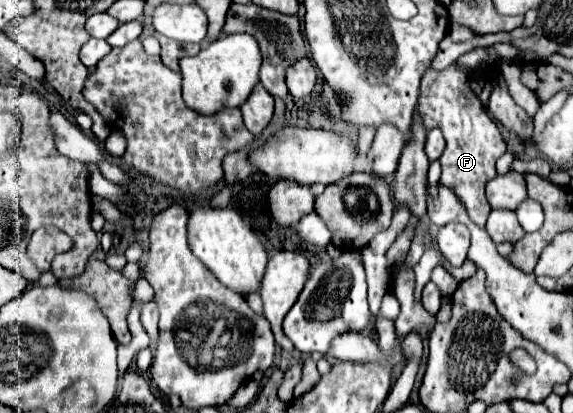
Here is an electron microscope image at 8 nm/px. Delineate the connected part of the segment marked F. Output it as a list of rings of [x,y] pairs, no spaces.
[[[450,65],[443,71],[431,71],[421,79],[419,95],[419,113],[427,129],[439,127],[447,141],[447,147],[441,155],[441,185],[453,189],[467,209],[467,215],[479,227],[485,227],[485,221],[491,213],[491,205],[485,199],[485,183],[497,175],[495,161],[505,153],[505,141],[499,133],[497,123],[489,117],[487,109],[471,91],[470,76],[464,71],[457,71]]]

